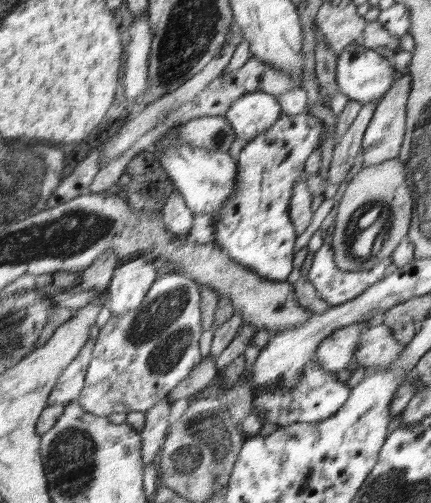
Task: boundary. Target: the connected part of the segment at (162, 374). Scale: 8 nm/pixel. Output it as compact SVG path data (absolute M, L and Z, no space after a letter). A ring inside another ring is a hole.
M184 272L164 274L154 283L152 290L140 308L125 315L114 315L102 328L89 368L86 388L78 400L88 411L98 416L114 412L148 412L169 394L181 387L201 366L205 356L201 349L201 338L205 334L204 312L202 308L201 283Z

